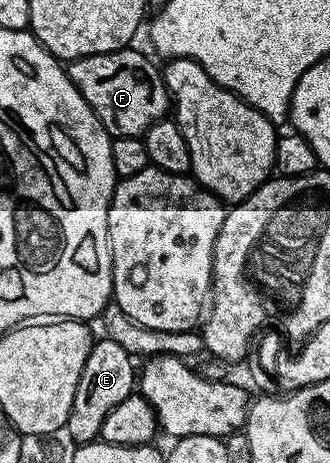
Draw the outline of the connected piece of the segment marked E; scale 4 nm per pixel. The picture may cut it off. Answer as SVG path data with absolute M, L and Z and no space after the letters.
M103 338L92 345L89 360L81 368L81 380L77 380L77 392L73 392L73 408L67 417L65 434L75 444L96 441L103 433L105 416L137 390L137 366L131 363L131 354L115 338Z

